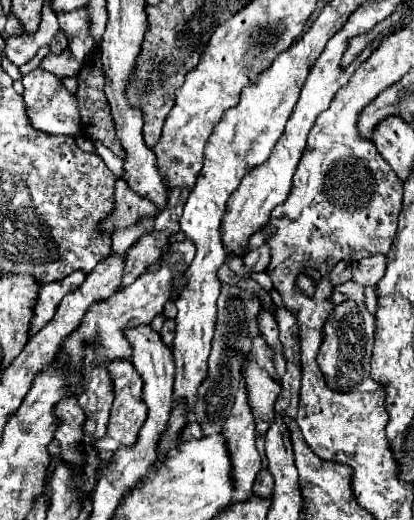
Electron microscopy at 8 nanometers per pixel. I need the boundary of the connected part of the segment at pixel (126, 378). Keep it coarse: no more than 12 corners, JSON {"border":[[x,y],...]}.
{"border":[[110,362],[114,406],[98,450],[134,446],[148,416],[142,376]]}

